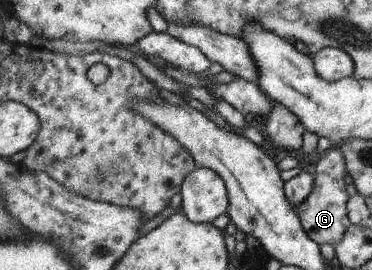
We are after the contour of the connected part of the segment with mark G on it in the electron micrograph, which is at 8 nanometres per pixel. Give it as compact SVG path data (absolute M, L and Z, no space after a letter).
M332 147L328 150L321 160L316 164L316 174L312 193L308 199L298 203L295 207L296 213L302 221L304 231L315 240L317 244L326 245L326 243L340 242L350 227L350 221L346 217L346 181L344 181L344 153L338 147Z

